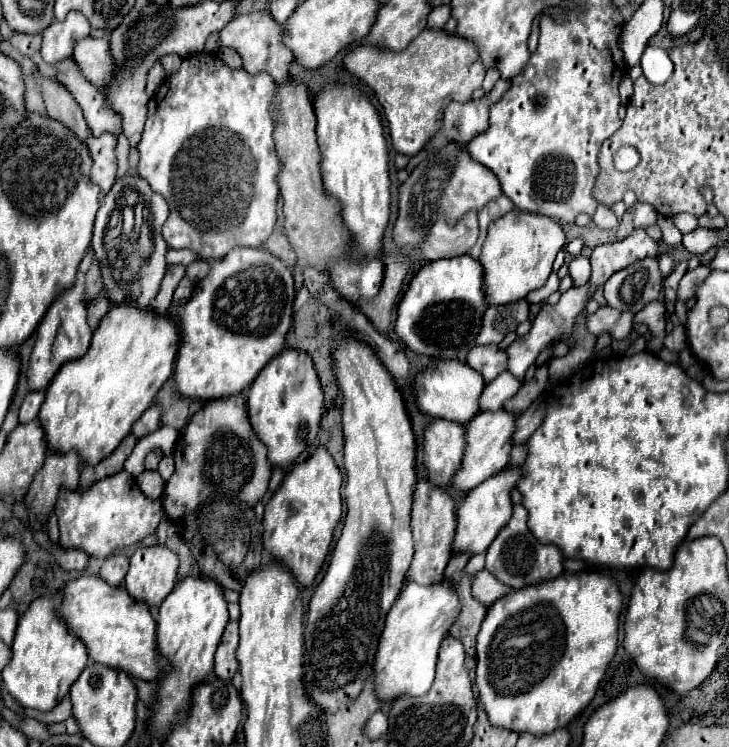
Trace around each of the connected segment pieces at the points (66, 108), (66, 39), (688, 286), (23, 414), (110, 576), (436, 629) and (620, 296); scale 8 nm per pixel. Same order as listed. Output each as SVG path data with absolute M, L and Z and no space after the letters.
M34 72L34 80L36 82L40 80L42 98L44 98L48 116L54 118L54 120L60 120L62 124L66 124L80 140L86 140L90 136L90 128L86 126L82 110L78 108L74 98L66 92L66 88L62 88L54 80L42 78L38 72Z
M68 12L66 20L54 20L42 32L42 58L48 64L70 58L72 44L90 34L90 24L80 12Z
M698 266L696 270L686 272L684 278L680 280L680 286L678 286L678 298L686 302L686 300L694 294L694 290L702 284L702 280L706 280L706 276L708 276L710 272L712 272L710 266Z
M44 390L30 392L20 406L20 424L28 424L30 420L36 420L42 402L44 402Z
M124 554L108 556L100 566L100 578L112 586L122 584L126 572L128 572L128 556L124 556Z
M410 578L404 580L400 598L386 616L386 626L376 652L374 686L378 698L392 702L396 696L402 694L422 696L428 692L434 680L440 644L458 618L458 612L460 600L452 580L442 578L438 584L432 586L420 586Z
M656 258L636 260L624 270L612 274L604 284L604 298L614 310L638 314L646 304L662 294L662 274Z

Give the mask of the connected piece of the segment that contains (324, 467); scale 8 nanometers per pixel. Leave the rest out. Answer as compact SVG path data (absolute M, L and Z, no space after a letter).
M318 446L308 460L296 464L286 474L280 488L274 492L272 500L266 506L262 522L264 546L276 560L292 570L302 586L310 586L314 582L330 550L334 528L338 526L342 516L340 486L342 476L334 458L324 446Z

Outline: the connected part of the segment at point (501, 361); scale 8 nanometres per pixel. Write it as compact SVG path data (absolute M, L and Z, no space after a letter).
M474 346L466 356L466 364L482 374L484 382L492 382L498 374L508 370L508 356L498 346Z

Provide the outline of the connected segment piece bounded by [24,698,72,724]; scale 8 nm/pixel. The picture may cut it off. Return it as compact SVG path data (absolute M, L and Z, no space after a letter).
M64 698L60 704L56 704L52 710L48 712L38 712L38 710L24 710L24 716L26 718L34 718L38 722L44 722L44 724L56 724L56 722L64 722L66 718L72 716L72 706L70 706L70 700Z

